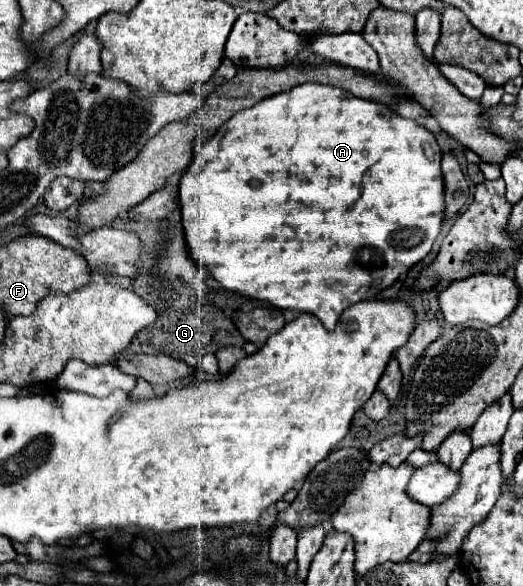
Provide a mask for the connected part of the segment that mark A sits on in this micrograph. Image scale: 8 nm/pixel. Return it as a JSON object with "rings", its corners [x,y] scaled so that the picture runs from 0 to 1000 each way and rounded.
{"rings":[[[568,145],[545,159],[530,159],[507,172],[449,193],[438,210],[423,213],[415,234],[403,234],[373,261],[369,278],[358,285],[342,309],[342,343],[350,370],[352,406],[367,442],[388,452],[400,469],[423,486],[423,493],[514,517],[530,527],[564,527],[602,538],[621,561],[637,565],[656,527],[683,514],[713,510],[732,493],[751,486],[771,466],[801,449],[820,428],[847,384],[847,295],[843,295],[843,254],[813,217],[786,203],[759,200],[740,179],[702,172],[660,159],[633,145]]]}

